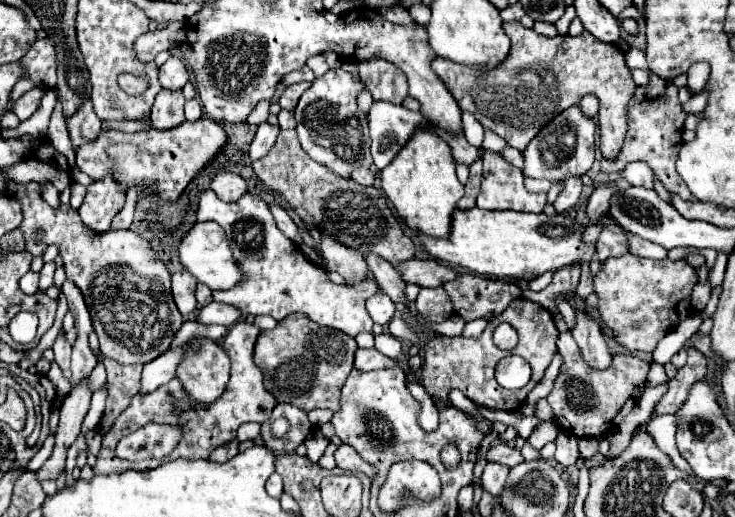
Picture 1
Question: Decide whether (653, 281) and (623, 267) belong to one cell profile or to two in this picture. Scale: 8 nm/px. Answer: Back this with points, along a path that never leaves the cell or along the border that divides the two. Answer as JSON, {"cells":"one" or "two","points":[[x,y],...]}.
{"cells":"one","points":[[637,277]]}

